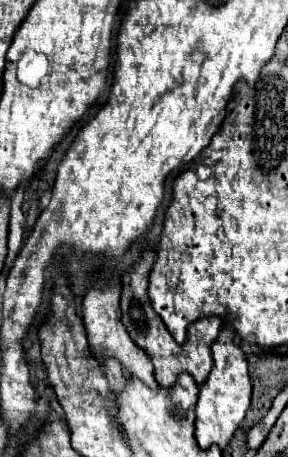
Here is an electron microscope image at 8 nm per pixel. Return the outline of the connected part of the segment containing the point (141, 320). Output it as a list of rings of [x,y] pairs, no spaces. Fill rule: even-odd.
[[[151,249],[147,253],[143,253],[141,261],[133,267],[133,271],[129,271],[123,277],[123,291],[121,291],[121,321],[129,333],[129,337],[149,355],[149,359],[153,361],[155,367],[155,379],[161,387],[169,389],[175,385],[179,373],[187,371],[197,385],[203,385],[207,381],[207,375],[213,367],[213,355],[211,355],[211,345],[213,341],[219,337],[223,321],[219,321],[217,317],[209,317],[203,319],[199,323],[193,323],[187,329],[187,345],[179,345],[175,343],[175,339],[171,337],[171,333],[167,331],[167,327],[163,325],[161,317],[153,311],[151,301],[149,301],[149,293],[147,293],[147,283],[149,283],[149,271],[153,267],[153,253]]]

